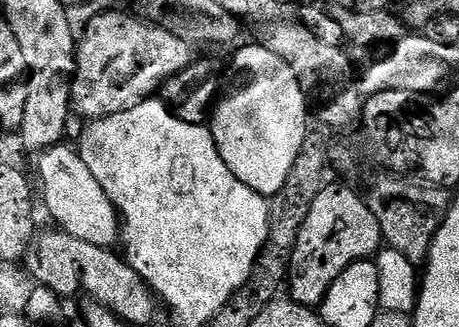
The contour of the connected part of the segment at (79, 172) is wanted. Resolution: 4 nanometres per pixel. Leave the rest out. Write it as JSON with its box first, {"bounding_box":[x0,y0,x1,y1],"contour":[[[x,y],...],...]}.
{"bounding_box":[36,143,122,249],"contour":[[[61,143],[45,149],[36,161],[36,177],[38,197],[48,208],[48,213],[57,221],[63,232],[74,235],[74,239],[82,239],[82,243],[90,243],[94,247],[112,249],[122,237],[122,218],[116,212],[110,195],[102,189],[102,183],[94,177],[90,167],[82,163],[79,152],[68,143]]]}

